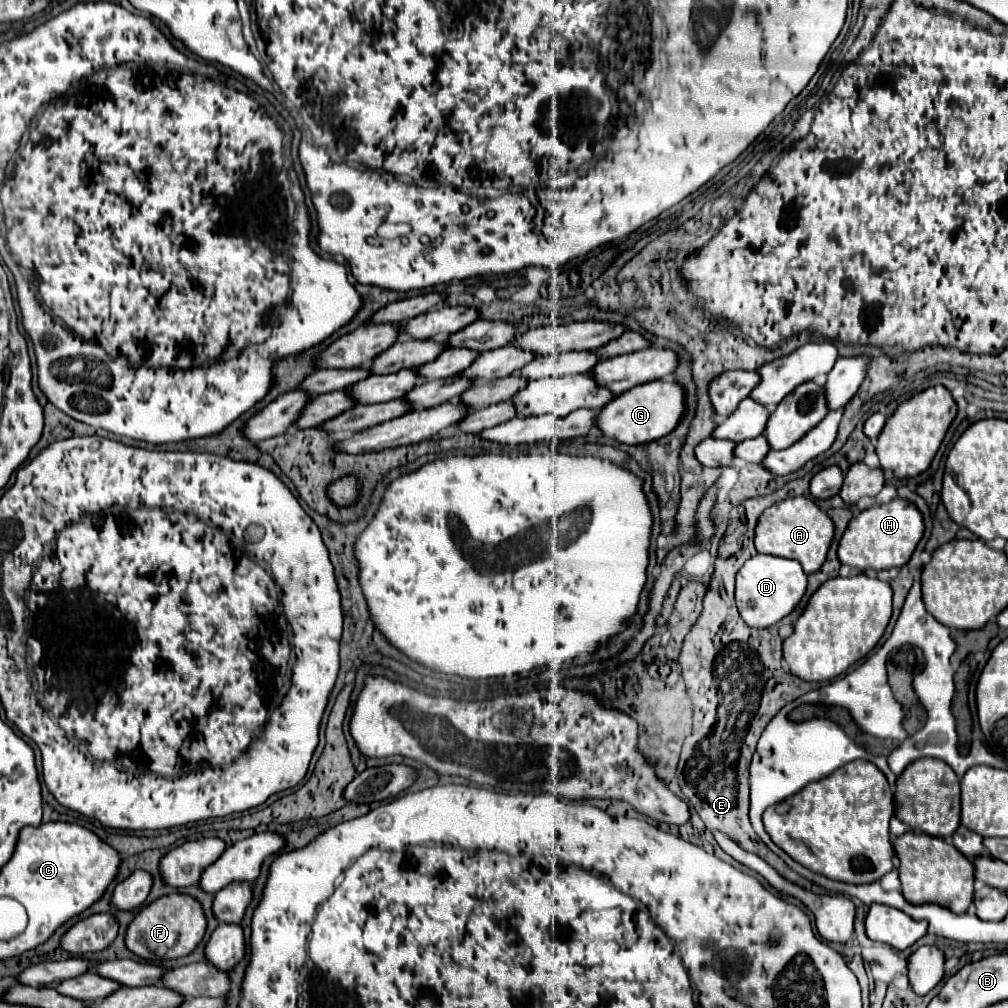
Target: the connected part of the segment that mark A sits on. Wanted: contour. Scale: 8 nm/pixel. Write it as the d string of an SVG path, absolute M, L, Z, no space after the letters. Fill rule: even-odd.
M790 497L768 507L760 515L754 543L756 543L758 553L770 553L770 555L786 557L786 559L796 559L802 565L804 573L810 575L818 571L822 563L826 561L826 553L832 543L832 537L834 537L832 519L812 499Z

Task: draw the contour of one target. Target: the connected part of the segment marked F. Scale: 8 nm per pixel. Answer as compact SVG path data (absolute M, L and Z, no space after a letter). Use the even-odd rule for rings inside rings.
M166 895L144 907L126 931L126 949L146 961L168 961L178 959L194 951L206 931L206 919L200 903L188 895Z

